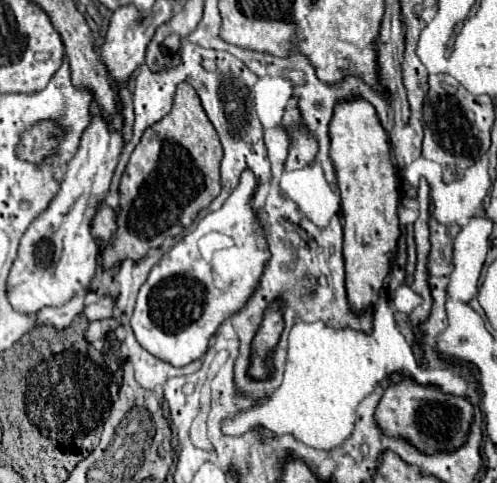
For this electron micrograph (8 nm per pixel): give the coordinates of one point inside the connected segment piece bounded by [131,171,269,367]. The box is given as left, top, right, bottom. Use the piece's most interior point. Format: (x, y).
(210, 273)

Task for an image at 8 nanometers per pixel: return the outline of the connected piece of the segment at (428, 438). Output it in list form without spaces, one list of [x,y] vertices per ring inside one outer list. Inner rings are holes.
[[[401,379],[399,383],[387,387],[375,411],[375,419],[387,435],[405,437],[423,453],[439,453],[455,451],[465,443],[473,419],[473,407],[463,397],[447,395],[435,387],[423,387],[413,379]]]

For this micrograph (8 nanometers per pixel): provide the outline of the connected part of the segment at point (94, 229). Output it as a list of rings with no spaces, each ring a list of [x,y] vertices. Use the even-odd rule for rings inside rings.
[[[101,201],[97,207],[97,213],[91,221],[91,233],[101,241],[107,241],[111,235],[115,235],[115,213],[105,201]]]

